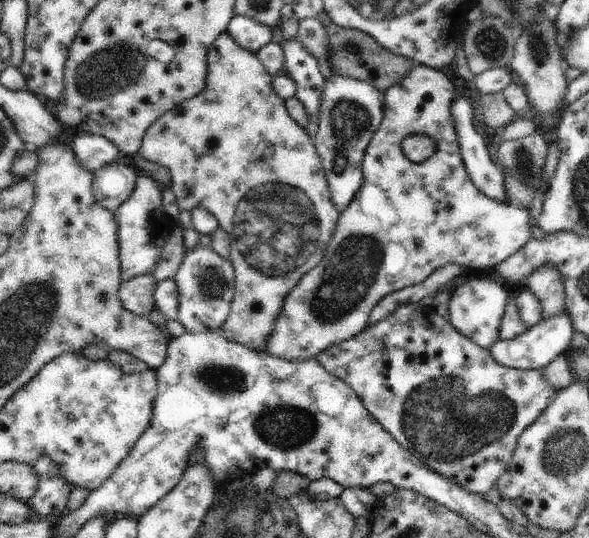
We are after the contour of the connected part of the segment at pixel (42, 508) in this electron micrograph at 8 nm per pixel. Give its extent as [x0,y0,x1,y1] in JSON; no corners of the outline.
[29,455,73,520]

